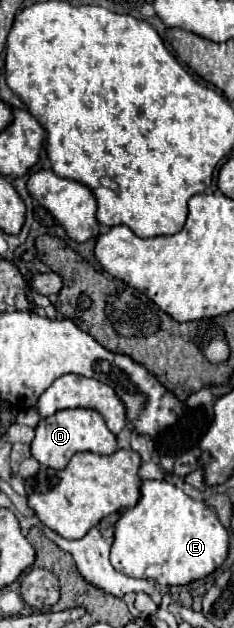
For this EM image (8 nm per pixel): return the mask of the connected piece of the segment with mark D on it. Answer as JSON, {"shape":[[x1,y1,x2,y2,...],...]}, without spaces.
{"shape":[[74,408,60,410,48,418,42,418,36,426,36,438,32,440,32,456,48,468,62,470,76,452,96,452,96,454,114,454,116,436,106,428,104,418,96,410]]}

